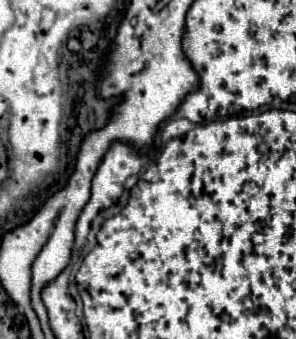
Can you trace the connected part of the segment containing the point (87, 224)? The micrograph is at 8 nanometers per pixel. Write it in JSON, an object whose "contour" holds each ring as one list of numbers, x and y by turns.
{"contour":[[115,141,103,158,103,168,99,166,95,178,93,178,93,188,91,188,91,200,83,208,75,236,85,236,87,244,87,234,91,228,91,220,109,206,115,206,125,190,125,180,129,176,135,176,135,172,141,170,143,158,137,154,132,146]]}

